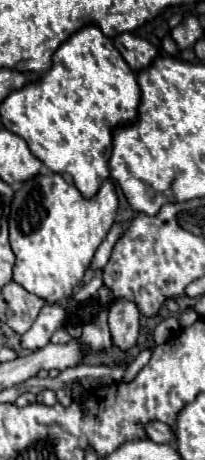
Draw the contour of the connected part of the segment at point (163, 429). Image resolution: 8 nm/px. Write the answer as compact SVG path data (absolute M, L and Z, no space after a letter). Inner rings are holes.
M152 420L152 422L148 422L148 424L144 426L144 430L146 430L146 438L150 438L152 442L162 442L162 444L174 442L172 428L166 426L166 424L162 424L162 422Z

